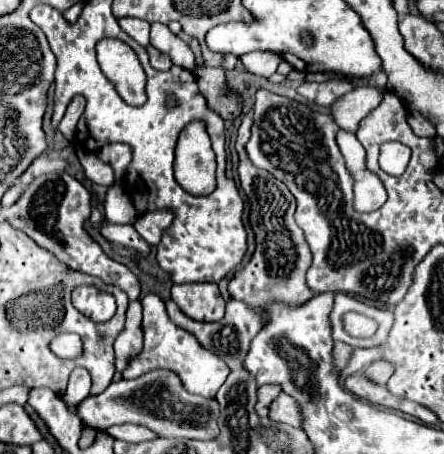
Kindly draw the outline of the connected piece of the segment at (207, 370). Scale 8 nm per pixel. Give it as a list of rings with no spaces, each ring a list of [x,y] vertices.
[[[152,293],[146,295],[141,300],[141,304],[144,307],[144,321],[142,321],[144,349],[140,355],[136,355],[128,363],[128,367],[122,373],[124,378],[136,378],[152,369],[170,369],[180,377],[188,393],[202,395],[202,397],[214,397],[228,375],[228,367],[216,355],[212,355],[212,351],[200,347],[198,341],[188,331],[180,329],[178,325],[170,321],[166,313],[166,305],[158,295]]]

